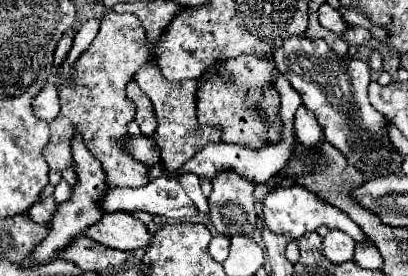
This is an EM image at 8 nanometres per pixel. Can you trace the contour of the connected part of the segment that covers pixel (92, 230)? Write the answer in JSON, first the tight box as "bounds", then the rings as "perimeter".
{"bounds":[85,213,151,251],"perimeter":[[[105,213],[99,223],[91,225],[85,235],[105,247],[119,251],[135,251],[151,239],[147,225],[129,213]]]}

